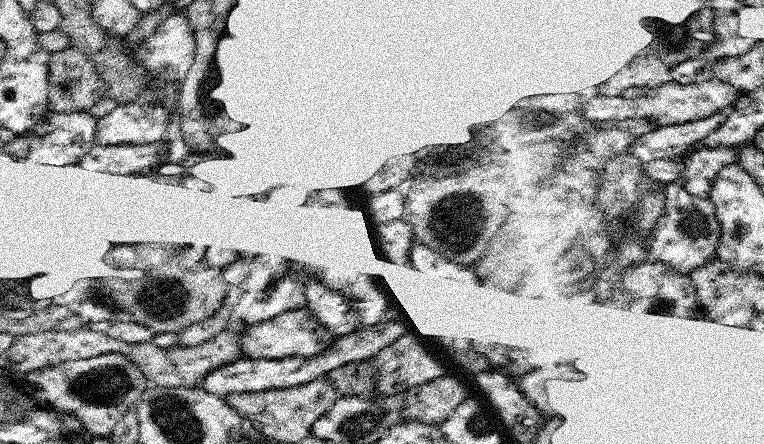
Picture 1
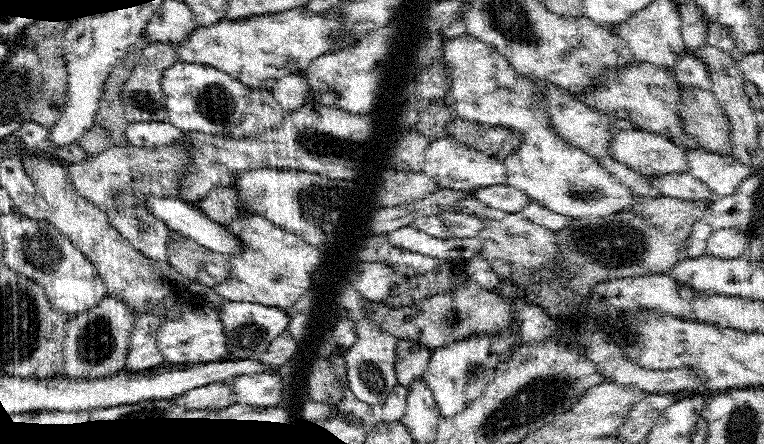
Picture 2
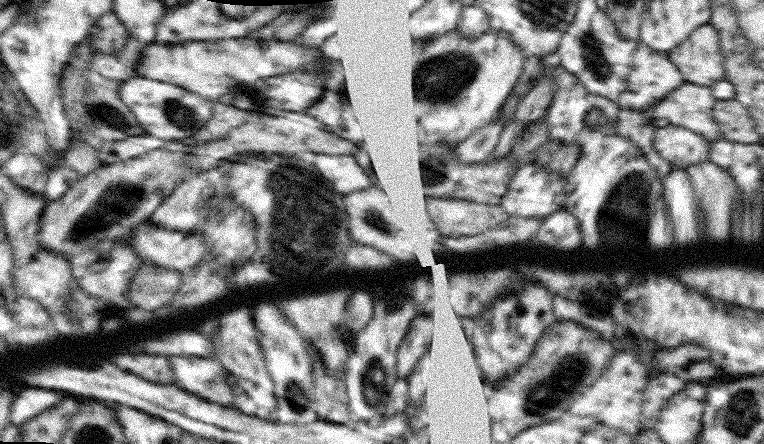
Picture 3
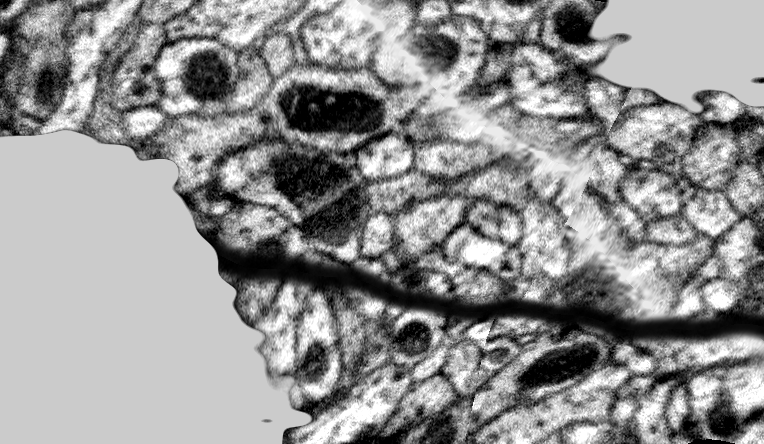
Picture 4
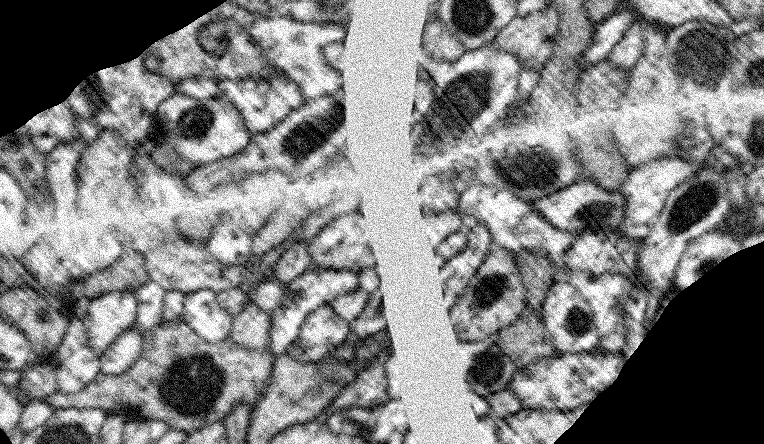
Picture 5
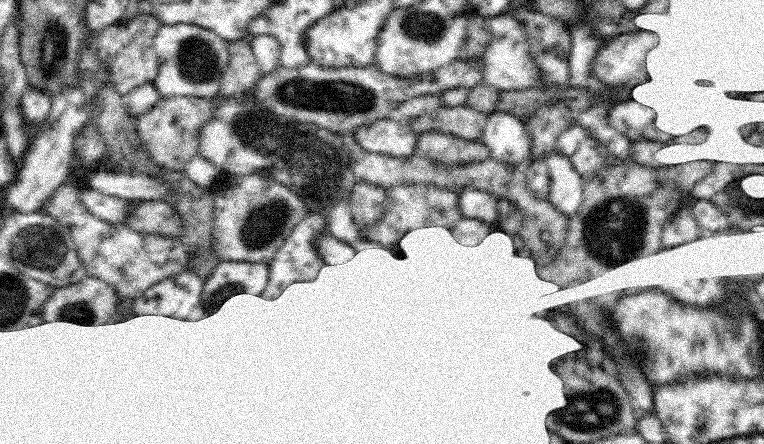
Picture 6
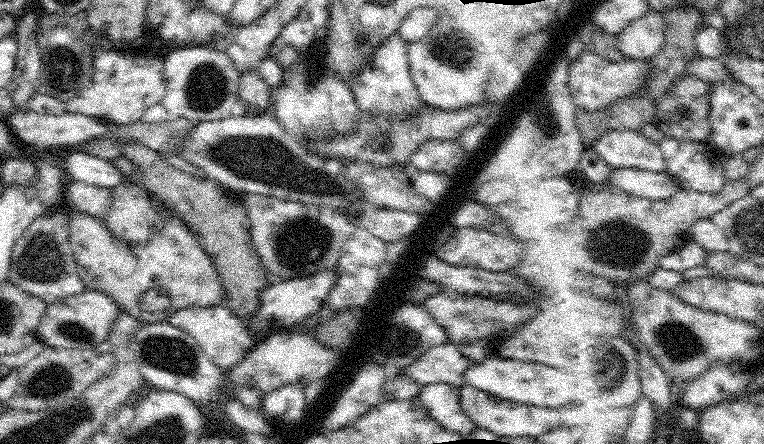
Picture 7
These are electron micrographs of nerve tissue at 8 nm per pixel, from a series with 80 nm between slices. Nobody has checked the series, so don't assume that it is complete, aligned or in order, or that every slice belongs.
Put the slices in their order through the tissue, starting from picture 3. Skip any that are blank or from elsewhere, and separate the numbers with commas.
3, 2, 4, 6, 5, 7, 1

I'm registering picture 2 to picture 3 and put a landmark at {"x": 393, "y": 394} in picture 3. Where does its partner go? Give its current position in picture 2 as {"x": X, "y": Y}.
{"x": 391, "y": 392}

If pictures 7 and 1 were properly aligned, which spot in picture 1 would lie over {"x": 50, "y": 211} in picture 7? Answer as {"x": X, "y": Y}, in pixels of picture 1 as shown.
{"x": 692, "y": 181}

